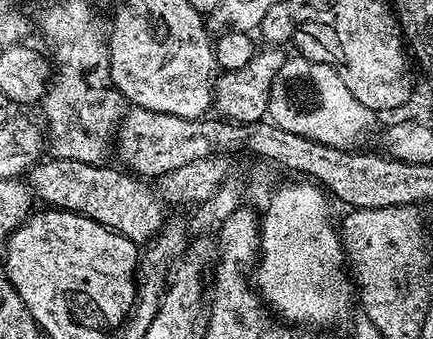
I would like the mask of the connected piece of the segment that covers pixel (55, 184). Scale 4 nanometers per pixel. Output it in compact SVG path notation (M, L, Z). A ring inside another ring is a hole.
M54 156L48 160L41 159L27 173L27 184L38 202L46 201L44 204L54 209L68 209L70 213L89 217L138 243L152 241L167 224L166 206L148 180L120 168L108 169L110 166L105 163L92 165Z

